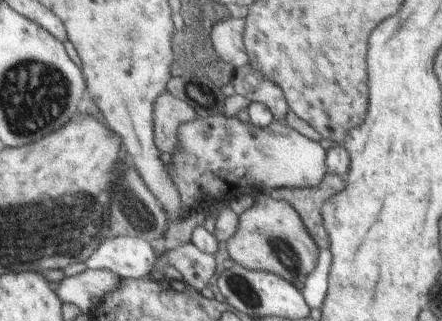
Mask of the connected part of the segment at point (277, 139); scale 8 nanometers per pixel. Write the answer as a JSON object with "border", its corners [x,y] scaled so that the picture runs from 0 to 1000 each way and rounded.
{"border":[[[507,352],[475,364],[443,364],[439,377],[412,383],[398,408],[403,464],[385,483],[385,514],[371,514],[394,583],[407,601],[419,667],[462,648],[471,626],[523,629],[529,617],[572,595],[609,598],[633,586],[688,589],[719,583],[738,542],[740,470],[724,442],[708,439],[647,389],[620,374],[602,396],[579,396],[566,377],[552,383],[536,361],[511,364]]]}

